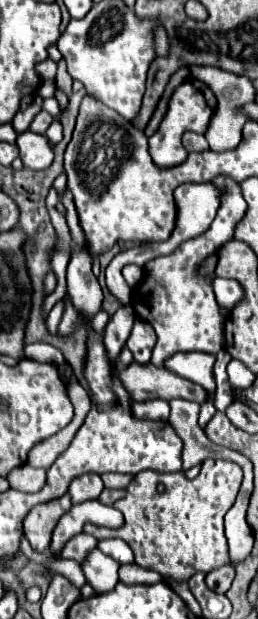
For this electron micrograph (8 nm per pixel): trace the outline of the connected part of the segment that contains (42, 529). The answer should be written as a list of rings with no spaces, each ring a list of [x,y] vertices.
[[[64,494],[52,502],[34,506],[26,520],[24,520],[24,532],[26,538],[30,538],[30,544],[36,552],[48,552],[50,541],[52,540],[52,532],[58,524],[58,520],[70,510],[70,496]]]

